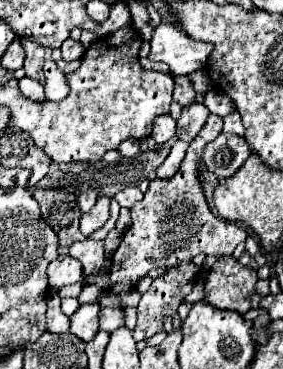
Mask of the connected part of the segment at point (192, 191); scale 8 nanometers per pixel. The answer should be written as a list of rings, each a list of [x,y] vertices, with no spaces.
[[[209,114],[205,126],[201,132],[193,138],[193,142],[187,148],[185,160],[179,168],[179,172],[169,180],[153,180],[149,184],[149,190],[145,192],[145,198],[131,208],[131,226],[125,230],[123,240],[119,248],[113,254],[113,264],[109,270],[109,292],[121,294],[135,290],[137,282],[149,274],[153,268],[169,268],[177,266],[179,260],[191,260],[197,254],[205,256],[227,256],[233,254],[233,250],[245,242],[247,232],[243,226],[227,220],[219,220],[207,206],[201,180],[199,180],[199,166],[203,150],[209,142],[213,142],[221,134],[223,118]]]

